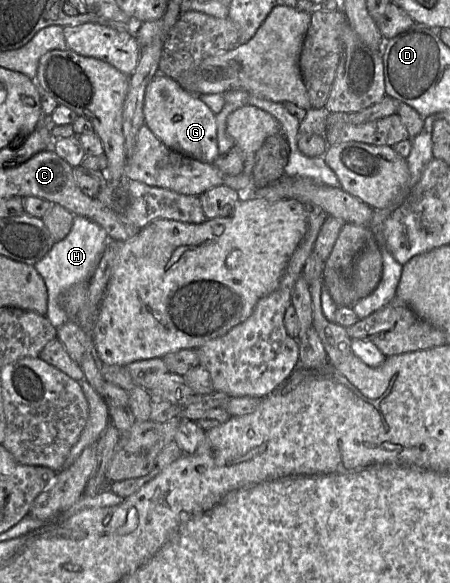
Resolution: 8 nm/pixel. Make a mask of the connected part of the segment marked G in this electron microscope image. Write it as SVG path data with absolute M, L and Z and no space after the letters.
M162 74L147 85L143 103L144 124L169 149L201 163L213 164L220 155L216 114L180 84Z

